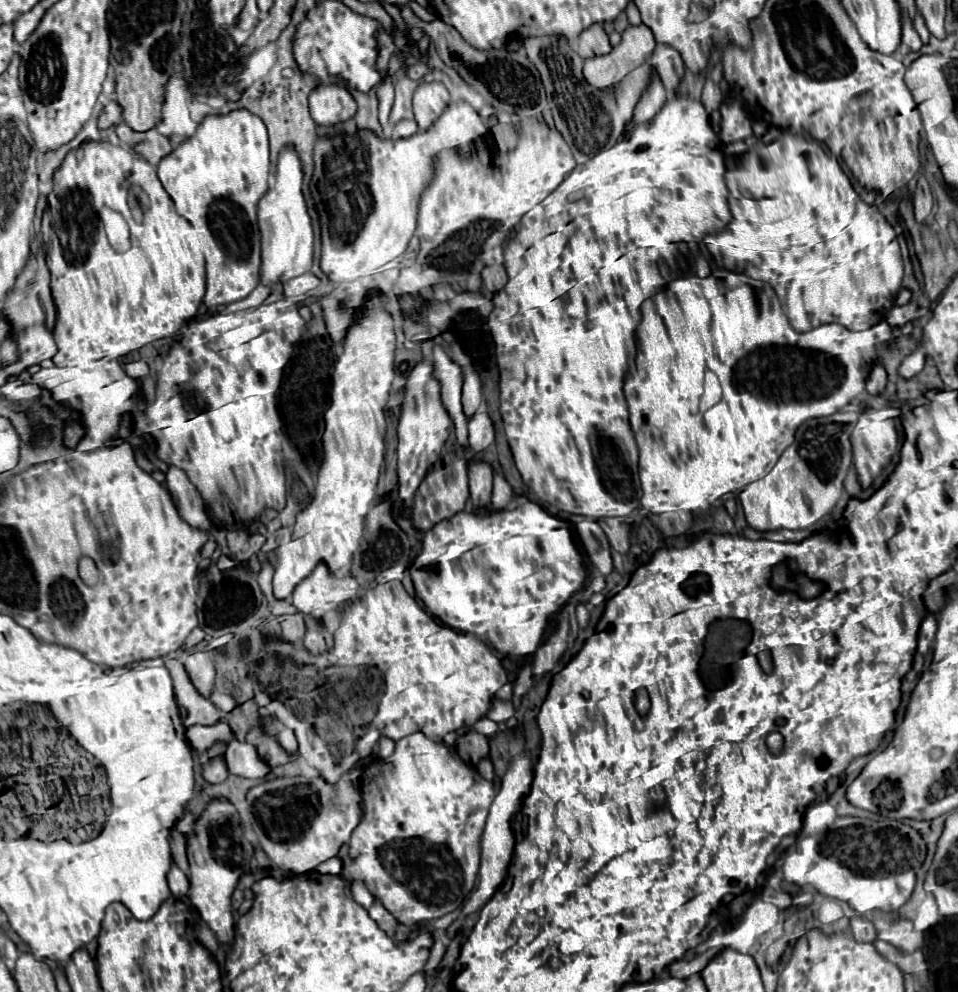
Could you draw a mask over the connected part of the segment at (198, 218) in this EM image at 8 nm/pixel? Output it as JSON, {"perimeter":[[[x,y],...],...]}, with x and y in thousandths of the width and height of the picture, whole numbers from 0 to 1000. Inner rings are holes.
{"perimeter":[[[256,109],[243,111],[239,115],[216,117],[199,139],[189,143],[166,163],[164,173],[170,190],[181,200],[185,214],[208,232],[208,238],[214,246],[212,256],[216,264],[216,294],[212,304],[222,310],[256,300],[270,286],[272,268],[270,228],[266,214],[270,200],[279,194],[281,177],[281,141],[275,121]]]}

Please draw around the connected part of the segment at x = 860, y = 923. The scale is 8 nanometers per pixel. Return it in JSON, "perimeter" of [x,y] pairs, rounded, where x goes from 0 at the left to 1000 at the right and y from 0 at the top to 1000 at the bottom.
{"perimeter":[[[890,923],[886,927],[886,935],[888,935],[888,940],[890,940],[895,950],[911,950],[915,946],[913,933],[907,927],[899,925],[899,923]]]}

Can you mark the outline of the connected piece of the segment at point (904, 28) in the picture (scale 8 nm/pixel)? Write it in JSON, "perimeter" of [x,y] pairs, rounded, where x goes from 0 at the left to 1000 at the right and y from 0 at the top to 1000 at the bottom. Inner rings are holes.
{"perimeter":[[[943,14],[941,18],[941,44],[938,44],[938,54],[949,54],[949,52],[957,52],[963,46],[959,34],[953,28],[953,22],[947,14]]]}

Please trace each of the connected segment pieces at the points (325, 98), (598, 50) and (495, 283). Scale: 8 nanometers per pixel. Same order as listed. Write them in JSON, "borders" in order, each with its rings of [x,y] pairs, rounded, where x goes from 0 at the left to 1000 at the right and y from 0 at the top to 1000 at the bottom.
{"borders":[[[[333,85],[323,95],[323,111],[331,125],[343,127],[364,121],[373,113],[373,105],[360,87]]],[[[617,24],[604,34],[602,52],[606,58],[617,58],[617,56],[627,56],[638,52],[638,44],[629,30],[629,24]]],[[[508,268],[502,278],[504,278],[504,286],[510,294],[519,294],[529,286],[529,276],[527,276],[525,268]]]]}

